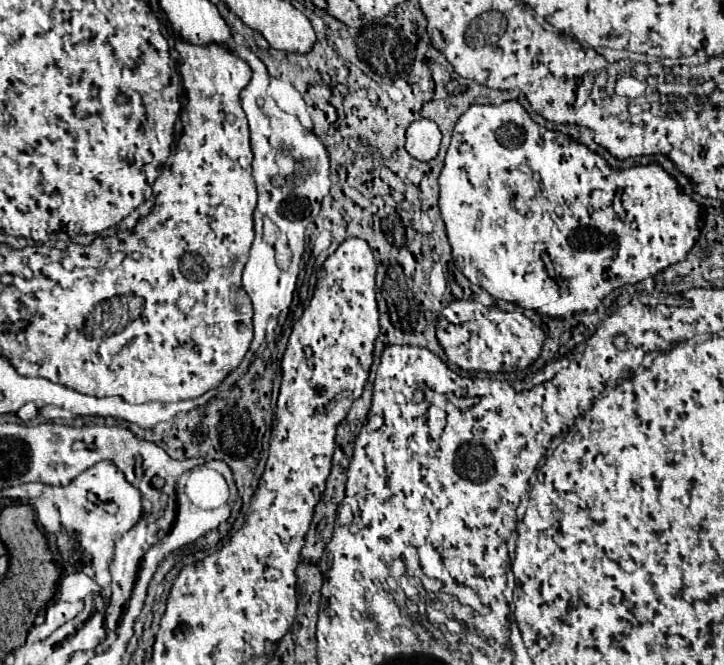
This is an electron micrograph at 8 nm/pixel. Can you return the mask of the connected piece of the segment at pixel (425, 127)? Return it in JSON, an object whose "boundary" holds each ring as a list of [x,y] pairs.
{"boundary":[[[430,119],[410,123],[406,129],[406,151],[418,161],[430,161],[440,149],[440,129]]]}

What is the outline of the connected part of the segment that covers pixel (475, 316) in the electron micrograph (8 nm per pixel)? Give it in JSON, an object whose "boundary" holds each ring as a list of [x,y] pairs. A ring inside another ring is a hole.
{"boundary":[[[452,301],[442,309],[436,325],[436,337],[450,363],[464,371],[482,371],[490,375],[526,369],[542,351],[544,331],[536,327],[522,311],[506,313],[498,307],[484,307],[478,301]]]}

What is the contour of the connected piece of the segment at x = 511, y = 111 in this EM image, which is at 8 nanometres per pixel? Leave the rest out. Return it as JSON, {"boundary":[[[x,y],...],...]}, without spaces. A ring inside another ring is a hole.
{"boundary":[[[504,101],[500,105],[470,105],[468,107],[468,111],[454,125],[452,141],[450,141],[450,147],[448,147],[448,153],[446,153],[446,161],[444,161],[444,169],[440,173],[438,185],[440,185],[438,207],[440,207],[440,215],[442,215],[442,221],[446,225],[446,235],[448,235],[450,247],[452,247],[452,259],[454,259],[456,267],[464,273],[464,277],[470,283],[480,285],[494,299],[504,299],[504,301],[520,305],[523,309],[532,309],[532,311],[538,311],[540,315],[554,317],[554,319],[568,319],[574,313],[594,311],[602,303],[602,299],[610,295],[614,289],[618,289],[622,285],[636,285],[636,283],[640,283],[640,281],[644,281],[648,277],[658,275],[666,267],[670,267],[670,265],[674,265],[678,261],[684,261],[686,255],[688,255],[688,251],[698,241],[700,229],[704,225],[704,221],[702,221],[704,207],[698,205],[690,195],[682,193],[682,189],[678,187],[676,179],[672,179],[670,173],[666,173],[660,165],[656,165],[656,163],[634,165],[630,169],[616,171],[616,169],[612,169],[606,163],[606,159],[602,155],[590,151],[586,145],[574,141],[572,137],[568,137],[568,135],[564,135],[560,131],[550,131],[550,129],[540,127],[538,123],[534,123],[530,119],[530,115],[526,113],[526,109],[518,101]],[[532,173],[540,173],[542,183],[546,185],[546,195],[544,195],[544,189],[536,189],[536,185],[532,185],[530,189],[522,187],[522,181],[532,179]],[[618,189],[622,189],[622,211],[616,213],[616,209],[614,209],[614,197],[616,197]],[[556,205],[560,205],[564,209],[564,217],[556,217],[554,215],[554,207]],[[544,211],[548,211],[552,215],[552,219],[554,219],[552,237],[550,237],[548,243],[542,243],[538,239],[538,223],[540,223]]]}

